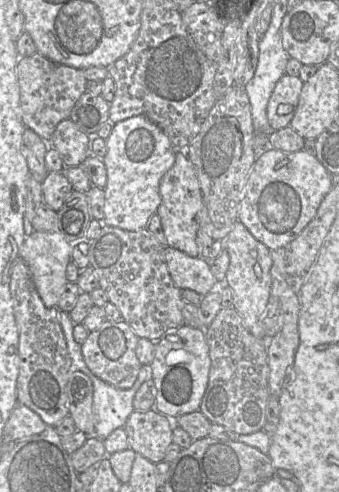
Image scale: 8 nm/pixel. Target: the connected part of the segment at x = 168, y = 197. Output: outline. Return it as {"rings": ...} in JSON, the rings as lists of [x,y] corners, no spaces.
{"rings":[[[178,151],[173,166],[162,177],[159,185],[161,203],[156,214],[161,220],[165,235],[165,245],[178,249],[191,257],[199,256],[195,234],[198,218],[205,206],[196,170],[185,151]]]}

